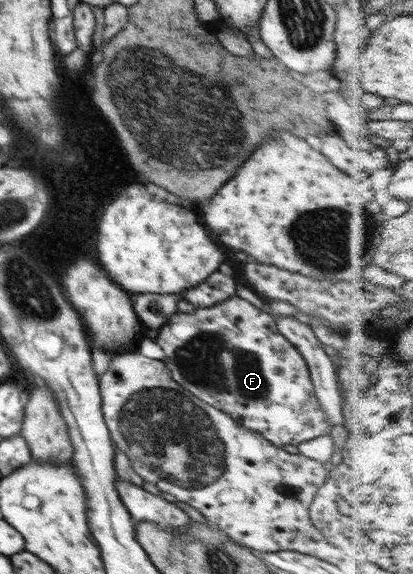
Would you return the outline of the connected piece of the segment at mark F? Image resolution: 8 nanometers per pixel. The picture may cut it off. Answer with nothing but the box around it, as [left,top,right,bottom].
[153,297,338,447]

